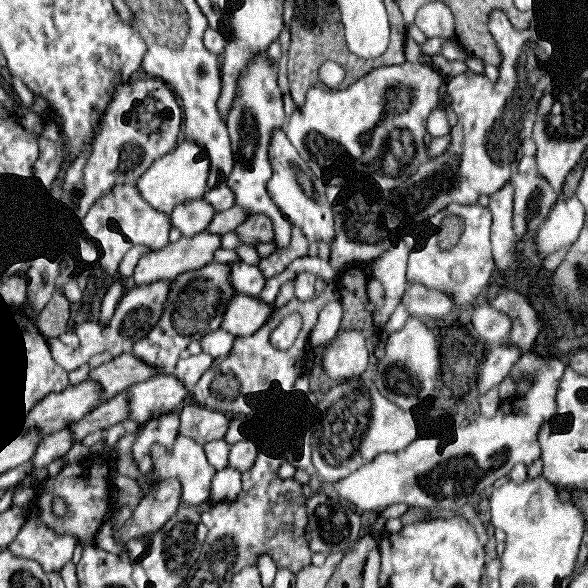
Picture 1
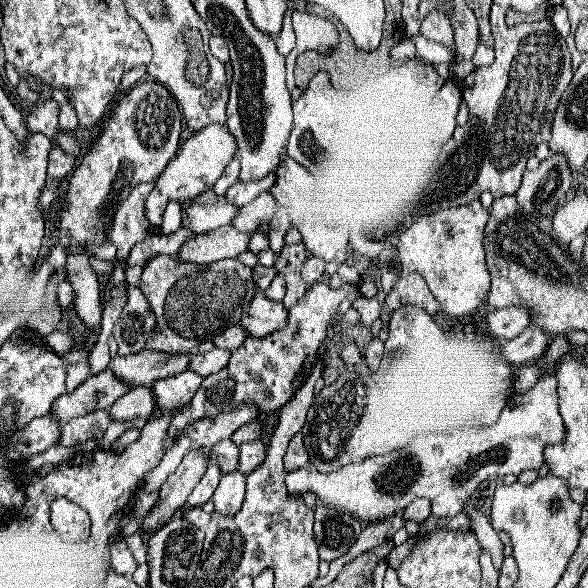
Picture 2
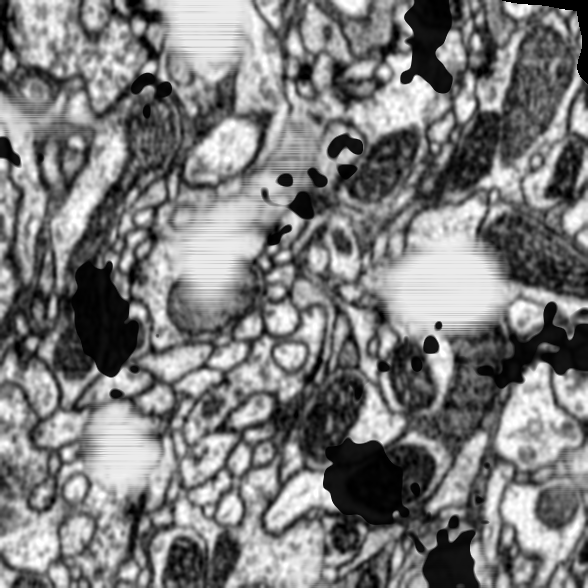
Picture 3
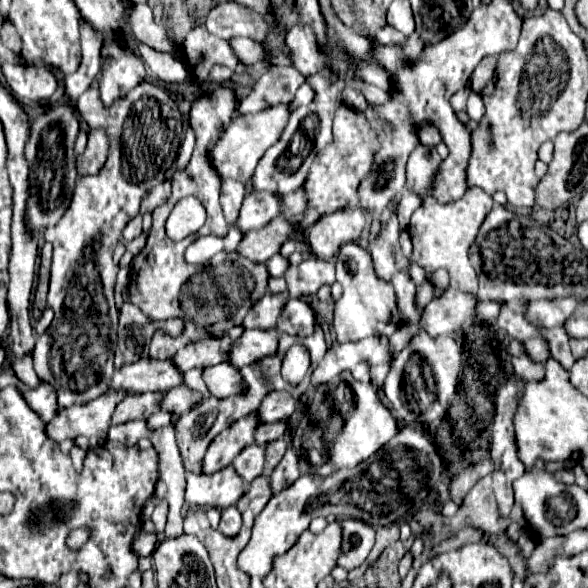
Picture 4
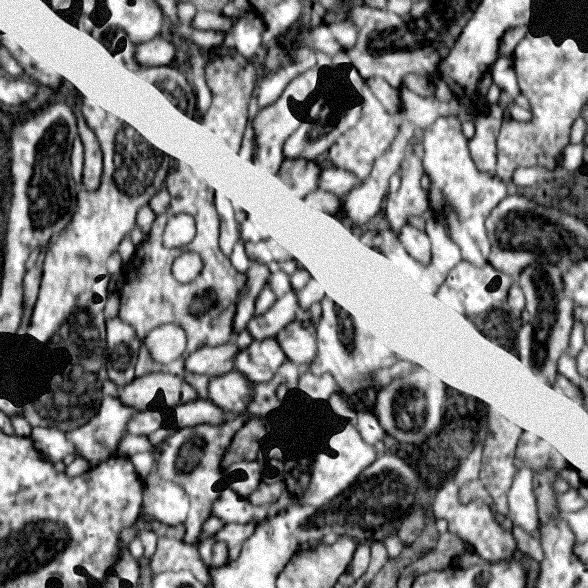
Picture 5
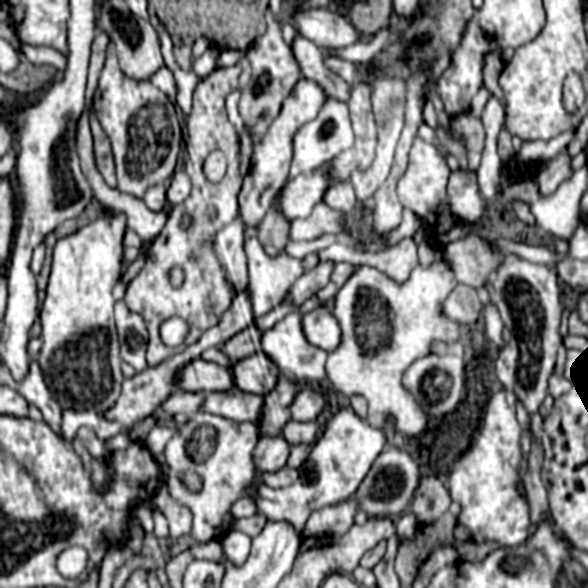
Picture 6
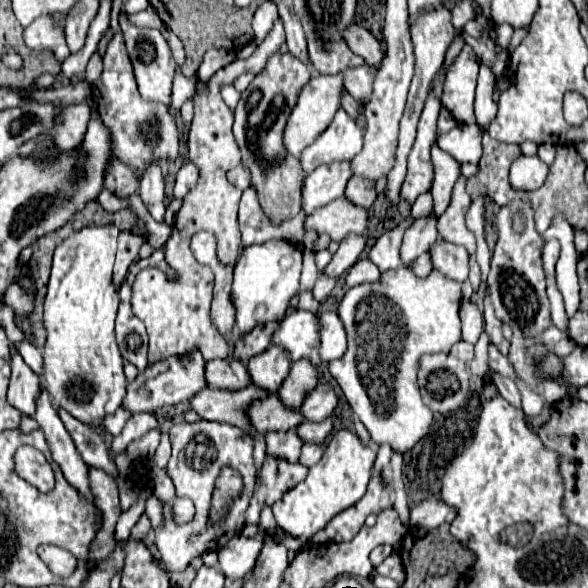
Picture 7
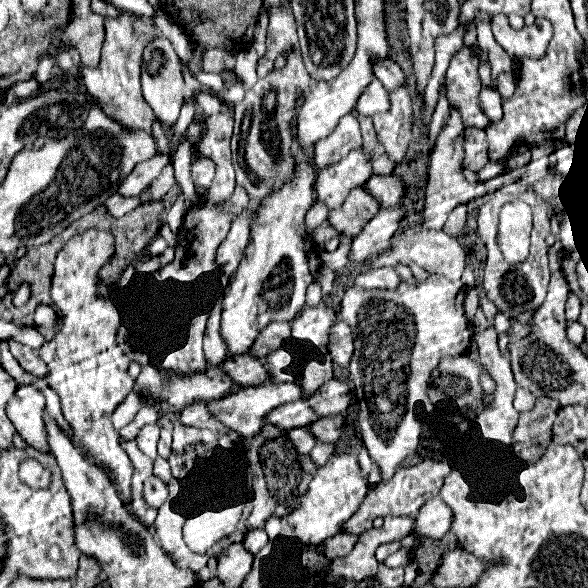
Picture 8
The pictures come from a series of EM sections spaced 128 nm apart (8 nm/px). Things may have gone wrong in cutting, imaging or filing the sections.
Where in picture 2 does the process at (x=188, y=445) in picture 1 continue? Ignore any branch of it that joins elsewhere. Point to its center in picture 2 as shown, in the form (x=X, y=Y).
(x=199, y=498)

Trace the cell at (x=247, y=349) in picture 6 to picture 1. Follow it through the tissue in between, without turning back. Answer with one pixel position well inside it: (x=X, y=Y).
(x=116, y=376)

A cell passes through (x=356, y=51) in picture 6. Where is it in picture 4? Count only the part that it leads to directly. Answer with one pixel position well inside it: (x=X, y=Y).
(x=388, y=35)

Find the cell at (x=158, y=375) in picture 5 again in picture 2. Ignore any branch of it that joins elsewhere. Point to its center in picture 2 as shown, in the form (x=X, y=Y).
(x=103, y=390)

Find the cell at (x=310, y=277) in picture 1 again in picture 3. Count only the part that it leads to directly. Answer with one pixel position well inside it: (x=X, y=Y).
(x=317, y=258)

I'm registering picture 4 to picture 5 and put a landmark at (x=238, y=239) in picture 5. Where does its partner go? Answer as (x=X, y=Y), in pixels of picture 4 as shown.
(x=248, y=226)

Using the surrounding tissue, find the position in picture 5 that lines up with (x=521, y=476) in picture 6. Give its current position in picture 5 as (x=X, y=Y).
(x=508, y=493)

